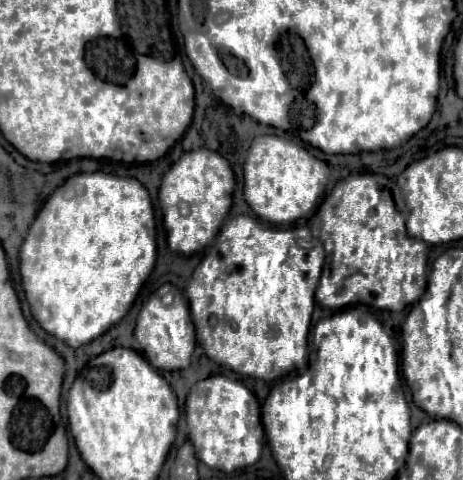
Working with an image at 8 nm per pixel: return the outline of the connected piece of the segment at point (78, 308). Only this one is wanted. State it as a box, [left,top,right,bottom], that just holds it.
[19,171,155,347]

